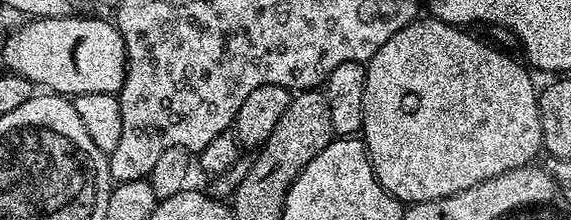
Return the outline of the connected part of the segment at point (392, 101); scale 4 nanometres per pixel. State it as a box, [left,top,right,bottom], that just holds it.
[361,16,543,204]

